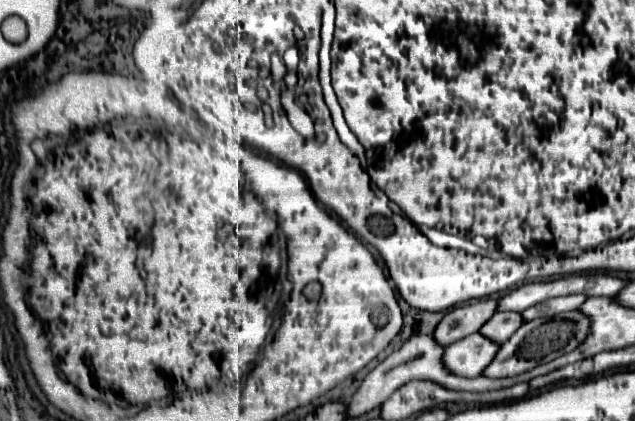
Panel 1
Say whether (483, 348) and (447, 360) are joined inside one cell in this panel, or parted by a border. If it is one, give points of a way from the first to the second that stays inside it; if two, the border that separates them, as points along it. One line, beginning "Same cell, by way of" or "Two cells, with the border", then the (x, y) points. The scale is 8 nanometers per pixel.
Same cell, by way of (477, 364), (457, 366)

